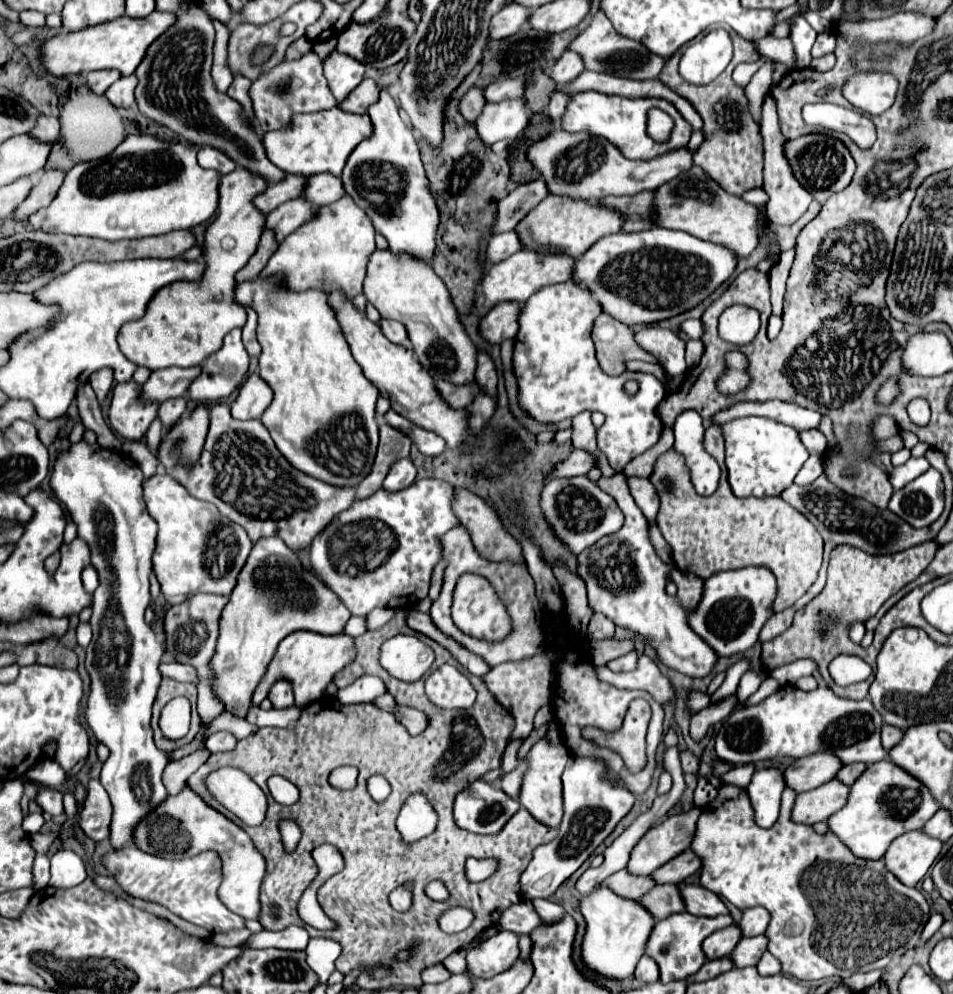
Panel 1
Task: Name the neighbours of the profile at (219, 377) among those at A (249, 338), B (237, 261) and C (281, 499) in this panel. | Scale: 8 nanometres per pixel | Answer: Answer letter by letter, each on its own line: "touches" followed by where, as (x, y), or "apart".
A: touches (243, 344)
B: touches (222, 344)
C: touches (218, 402)

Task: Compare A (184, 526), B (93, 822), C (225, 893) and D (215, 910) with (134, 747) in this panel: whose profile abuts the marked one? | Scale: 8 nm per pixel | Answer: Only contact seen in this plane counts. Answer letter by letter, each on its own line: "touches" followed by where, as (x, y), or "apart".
A: touches (154, 520)
B: touches (111, 805)
C: touches (143, 816)
D: touches (123, 846)

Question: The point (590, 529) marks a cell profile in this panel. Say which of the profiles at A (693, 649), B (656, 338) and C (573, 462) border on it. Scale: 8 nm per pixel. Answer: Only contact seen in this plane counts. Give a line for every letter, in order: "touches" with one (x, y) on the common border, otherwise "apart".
A: touches (619, 509)
B: apart
C: touches (566, 477)

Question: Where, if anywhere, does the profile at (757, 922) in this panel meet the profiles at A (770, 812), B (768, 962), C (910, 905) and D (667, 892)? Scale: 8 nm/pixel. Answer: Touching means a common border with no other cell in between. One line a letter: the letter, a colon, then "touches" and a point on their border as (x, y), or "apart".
A: apart
B: apart
C: touches (766, 910)
D: apart

